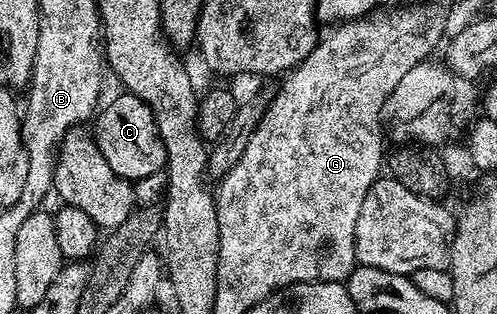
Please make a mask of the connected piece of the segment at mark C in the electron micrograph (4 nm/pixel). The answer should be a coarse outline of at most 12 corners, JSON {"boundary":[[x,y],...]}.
{"boundary":[[120,94],[95,119],[117,178],[165,171],[152,110]]}

